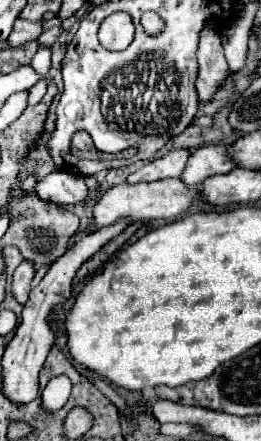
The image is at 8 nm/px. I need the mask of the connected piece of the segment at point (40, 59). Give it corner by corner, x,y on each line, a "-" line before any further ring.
40,48
32,60
32,68
38,70
40,78
46,78
48,70
50,70
50,50
48,48

